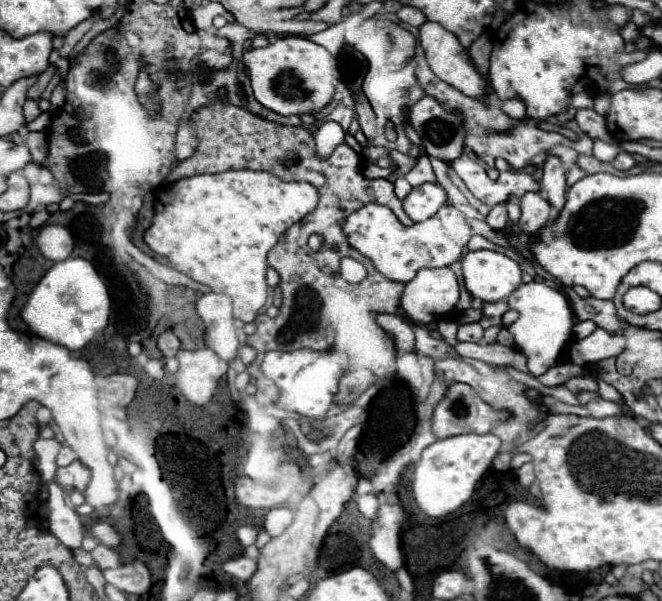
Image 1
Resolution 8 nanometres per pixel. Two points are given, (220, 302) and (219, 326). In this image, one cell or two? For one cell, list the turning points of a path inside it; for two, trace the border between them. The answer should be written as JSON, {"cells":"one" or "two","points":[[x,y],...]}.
{"cells":"one","points":[[219,314]]}

